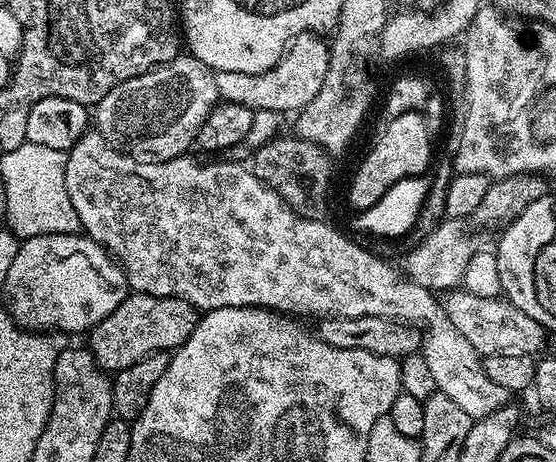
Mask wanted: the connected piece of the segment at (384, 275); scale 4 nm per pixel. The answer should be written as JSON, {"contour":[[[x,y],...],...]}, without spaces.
{"contour":[[[87,132],[80,136],[80,140],[76,140],[76,144],[66,154],[66,171],[64,172],[64,184],[68,188],[68,200],[72,200],[72,208],[76,208],[76,216],[78,217],[79,227],[84,231],[86,237],[92,239],[96,244],[100,244],[108,253],[114,257],[114,261],[122,267],[122,270],[126,273],[126,284],[131,291],[140,294],[151,294],[152,296],[160,296],[161,298],[179,298],[180,300],[188,300],[188,304],[192,304],[199,312],[205,312],[208,310],[215,310],[216,308],[240,308],[241,306],[257,306],[263,310],[272,310],[275,312],[281,312],[286,316],[299,316],[298,314],[318,314],[319,319],[324,318],[355,318],[356,316],[384,316],[388,320],[396,320],[397,322],[409,322],[410,325],[419,327],[422,332],[422,349],[421,354],[424,356],[424,360],[428,360],[428,368],[432,372],[432,376],[436,380],[436,391],[437,393],[448,396],[448,400],[455,402],[457,406],[464,412],[468,412],[468,416],[475,420],[488,416],[492,412],[496,412],[501,406],[507,405],[511,401],[511,391],[500,388],[500,384],[495,384],[488,377],[488,372],[484,372],[482,363],[484,361],[483,355],[476,352],[476,348],[472,348],[472,344],[468,344],[468,340],[464,340],[464,336],[460,336],[460,332],[456,328],[456,324],[452,324],[452,320],[448,320],[446,315],[446,307],[440,301],[439,295],[435,291],[424,288],[420,284],[416,284],[411,278],[406,277],[405,273],[401,269],[398,270],[394,266],[389,266],[382,258],[377,258],[370,250],[365,250],[362,246],[357,246],[350,238],[345,238],[340,231],[334,226],[329,226],[329,221],[326,220],[308,220],[307,218],[301,218],[297,212],[291,208],[289,204],[283,198],[277,194],[272,188],[268,188],[258,179],[253,172],[253,169],[241,166],[238,162],[193,162],[190,156],[183,156],[180,158],[168,158],[165,160],[139,160],[137,157],[129,154],[123,154],[120,150],[115,150],[113,146],[108,144],[108,140],[104,140],[104,136],[97,132]]]}

